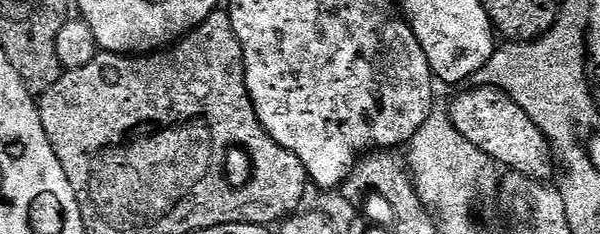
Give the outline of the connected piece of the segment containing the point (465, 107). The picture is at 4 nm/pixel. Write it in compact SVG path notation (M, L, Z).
M473 87L470 93L461 93L457 98L448 102L449 119L455 131L463 135L475 147L486 153L488 157L493 158L498 166L507 168L506 170L519 173L532 179L542 179L549 177L553 171L555 173L555 160L553 151L550 148L548 139L541 133L539 127L528 117L527 112L519 107L518 103L512 101L504 92L493 88Z

